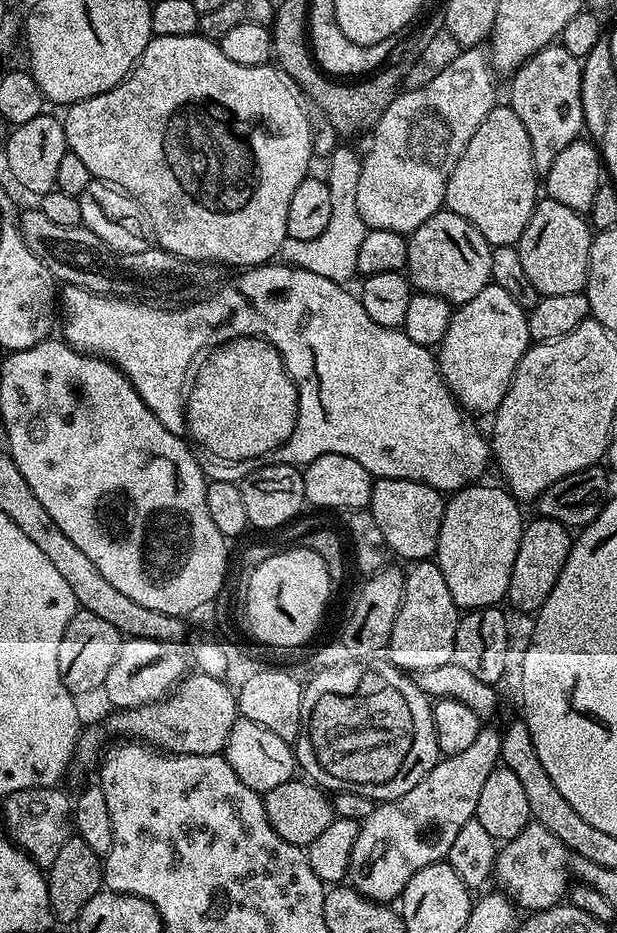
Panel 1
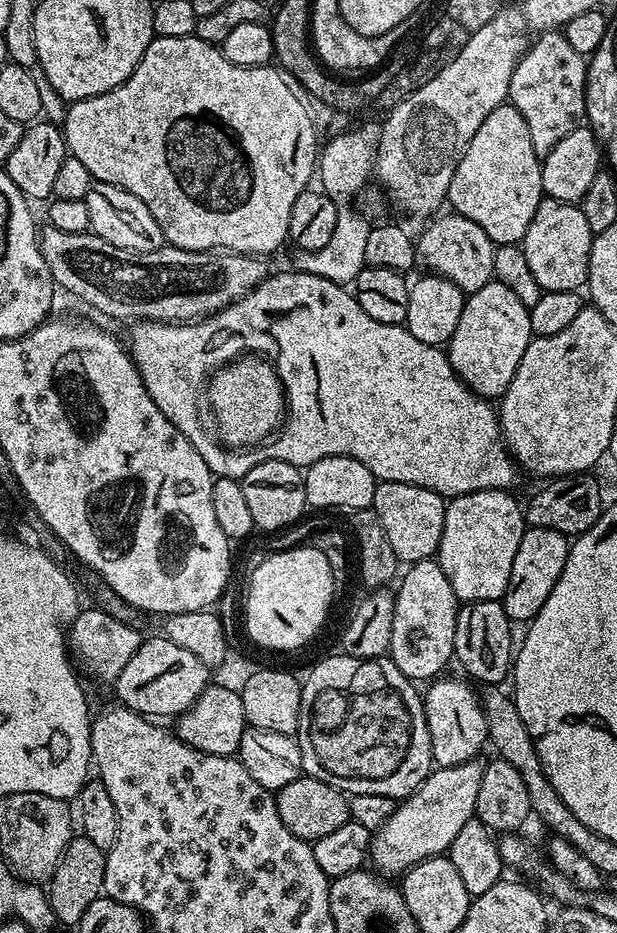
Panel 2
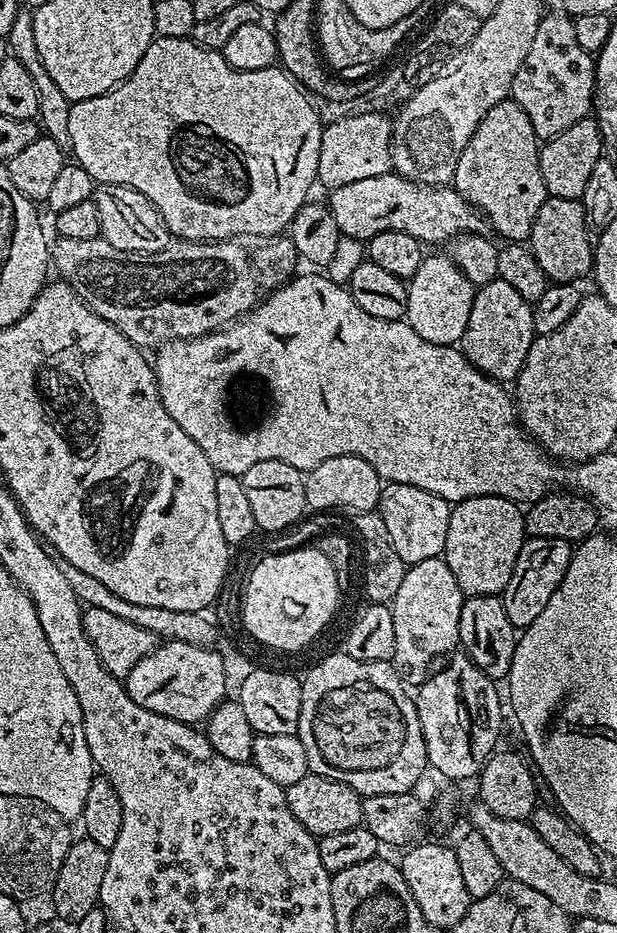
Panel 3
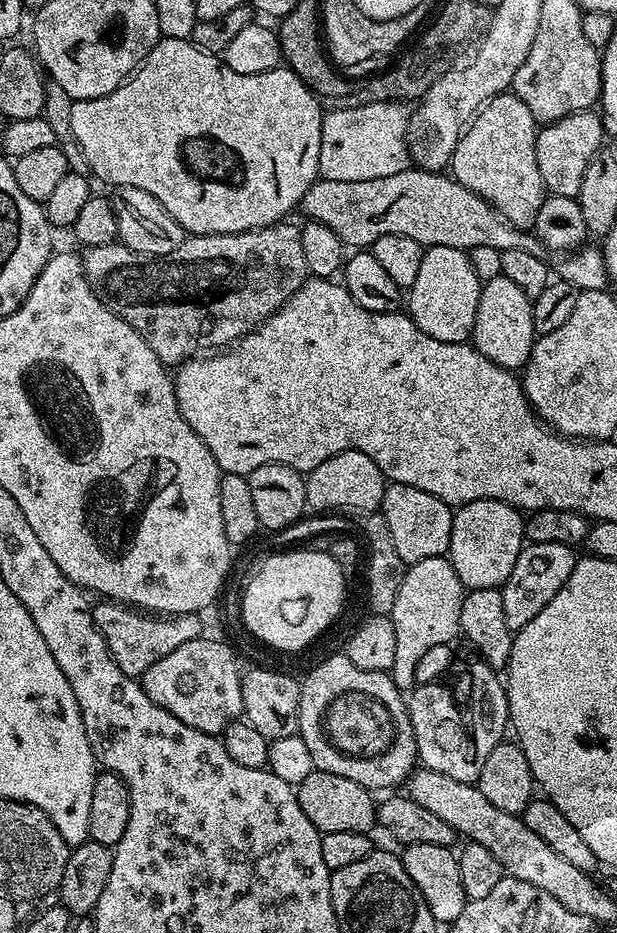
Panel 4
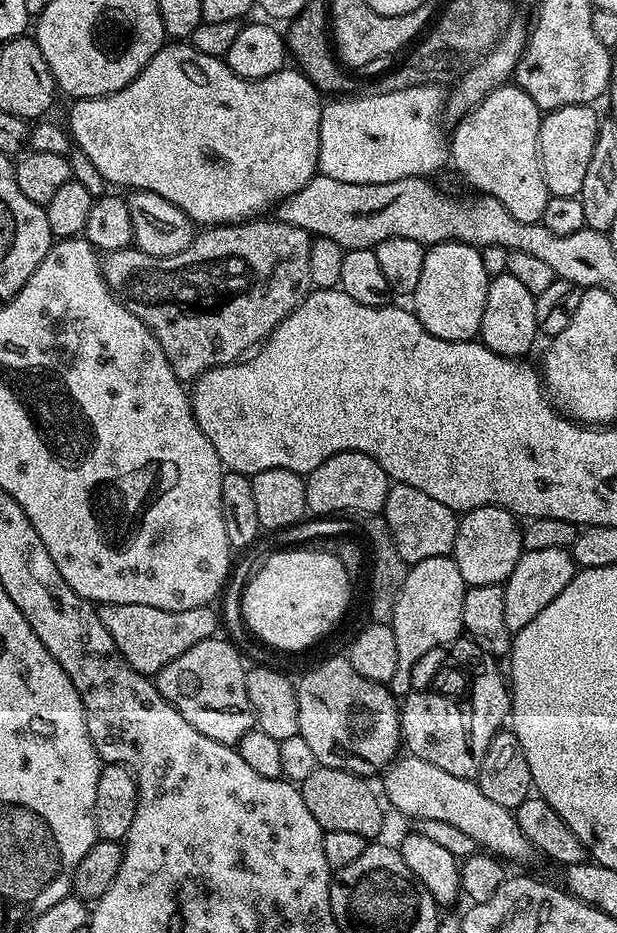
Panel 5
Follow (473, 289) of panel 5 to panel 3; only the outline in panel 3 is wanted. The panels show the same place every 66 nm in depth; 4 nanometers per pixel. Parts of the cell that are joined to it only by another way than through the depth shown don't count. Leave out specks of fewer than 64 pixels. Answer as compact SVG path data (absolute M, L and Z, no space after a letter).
M448 254L425 255L422 266L414 270L406 283L406 324L411 328L412 334L426 338L428 344L459 345L466 334L466 322L470 322L470 306L474 306L477 285L472 284L466 274L462 274L460 267Z

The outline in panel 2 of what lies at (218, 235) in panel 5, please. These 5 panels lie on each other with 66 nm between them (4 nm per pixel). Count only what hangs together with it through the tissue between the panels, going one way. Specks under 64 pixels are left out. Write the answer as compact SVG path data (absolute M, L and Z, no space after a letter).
M51 226L39 233L40 253L46 258L46 266L50 270L53 281L60 284L72 296L77 296L84 304L89 304L96 312L109 316L112 320L128 320L139 322L154 320L157 322L195 322L210 318L226 306L236 303L249 295L269 275L268 268L261 257L256 254L242 252L225 252L213 250L182 250L165 246L153 252L124 252L120 248L110 246L101 236L91 231L78 234L66 234L66 230L58 230Z

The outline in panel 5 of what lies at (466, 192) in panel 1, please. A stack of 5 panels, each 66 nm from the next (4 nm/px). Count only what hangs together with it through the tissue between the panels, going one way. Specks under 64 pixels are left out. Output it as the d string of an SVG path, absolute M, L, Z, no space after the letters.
M514 82L501 84L500 87L490 90L480 101L459 117L456 129L450 132L450 164L464 175L464 180L470 187L476 188L477 193L498 198L518 222L541 223L549 198L548 187L542 178L540 169L540 151L538 150L538 130L541 118L540 107Z

